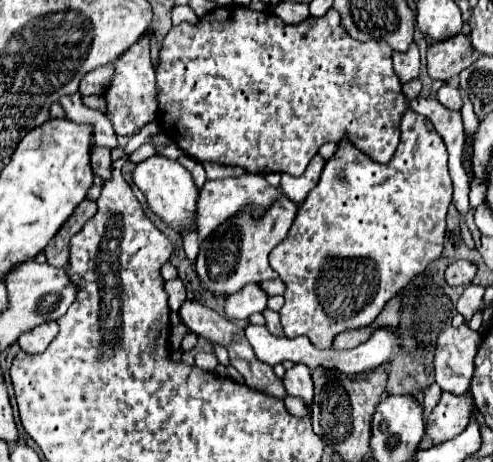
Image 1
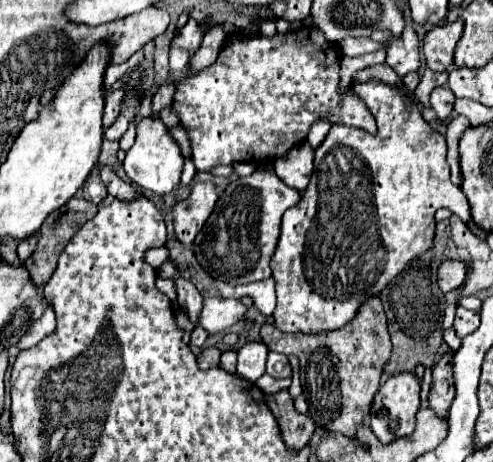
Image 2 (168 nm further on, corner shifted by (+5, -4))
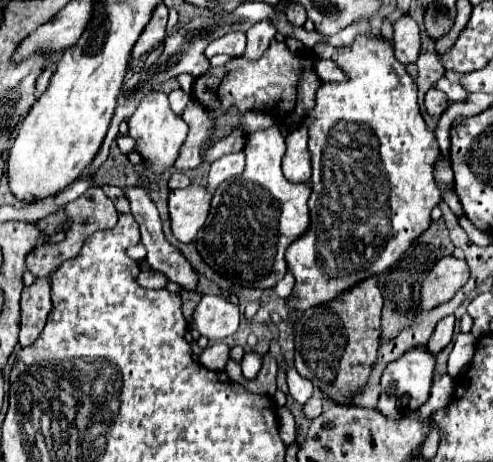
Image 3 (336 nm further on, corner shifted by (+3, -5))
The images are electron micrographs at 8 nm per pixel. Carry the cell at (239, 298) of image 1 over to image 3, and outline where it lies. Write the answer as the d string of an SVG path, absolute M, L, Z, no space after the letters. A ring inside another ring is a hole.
M202 295L194 311L194 327L200 331L200 335L206 335L210 341L220 341L228 335L234 335L238 323L238 305L220 295Z

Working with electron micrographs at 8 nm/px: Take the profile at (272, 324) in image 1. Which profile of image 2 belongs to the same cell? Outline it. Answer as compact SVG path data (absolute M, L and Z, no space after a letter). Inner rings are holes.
M378 296L366 300L344 328L320 332L316 336L308 334L284 334L274 324L264 324L262 342L274 350L292 354L300 360L300 382L304 388L304 398L310 404L310 418L330 430L342 432L344 436L354 436L356 426L364 422L370 412L372 398L378 392L382 370L390 358L392 344L386 328L384 308Z

